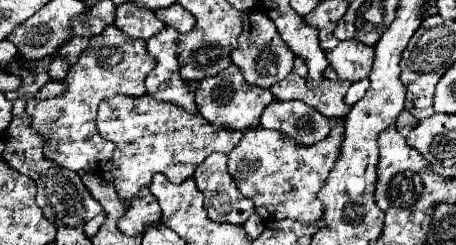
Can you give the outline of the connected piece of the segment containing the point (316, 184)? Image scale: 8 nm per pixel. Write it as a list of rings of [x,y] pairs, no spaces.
[[[337,123],[323,141],[319,141],[311,147],[305,147],[305,145],[297,145],[295,139],[287,137],[281,131],[269,131],[269,129],[261,129],[261,127],[259,129],[249,129],[245,133],[245,137],[239,141],[239,145],[233,147],[231,153],[227,155],[227,171],[235,179],[237,189],[243,193],[243,197],[247,197],[255,203],[255,211],[265,221],[273,221],[273,219],[317,221],[319,217],[323,217],[323,203],[317,199],[317,193],[325,185],[325,181],[329,177],[329,171],[333,169],[335,161],[339,159],[343,135],[345,135],[345,125]]]

